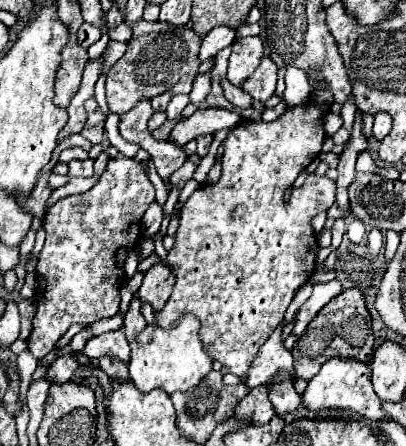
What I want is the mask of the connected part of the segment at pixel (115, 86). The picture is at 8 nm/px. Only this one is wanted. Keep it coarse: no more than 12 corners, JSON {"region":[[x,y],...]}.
{"region":[[140,19],[106,75],[112,113],[200,69],[202,37]]}

